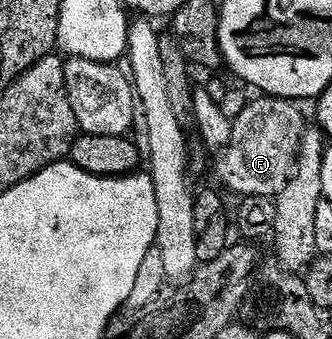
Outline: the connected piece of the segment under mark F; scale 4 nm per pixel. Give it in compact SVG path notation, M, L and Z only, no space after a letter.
M254 97L249 100L240 113L240 117L232 120L234 128L230 143L217 152L214 163L214 175L230 191L235 191L238 197L255 195L256 197L268 197L274 199L286 186L298 167L298 154L304 133L308 129L308 123L302 116L302 111L297 102L289 99L275 99L273 97Z

